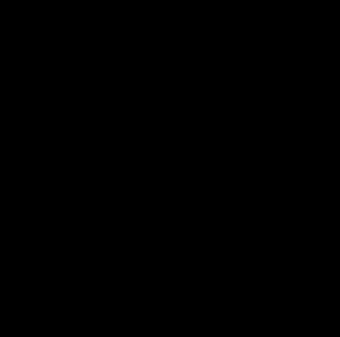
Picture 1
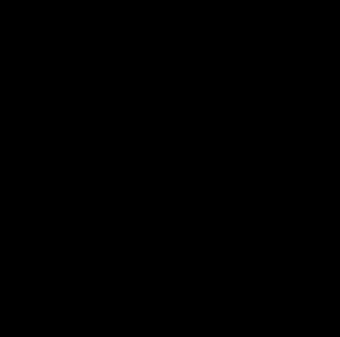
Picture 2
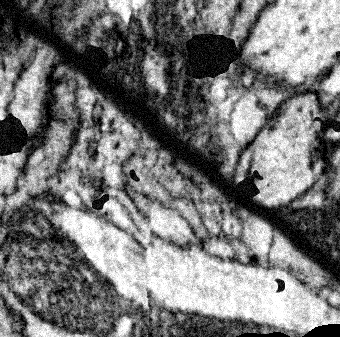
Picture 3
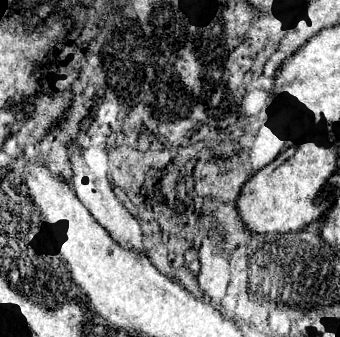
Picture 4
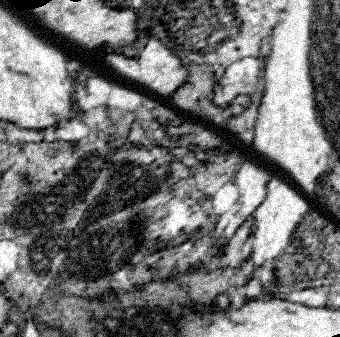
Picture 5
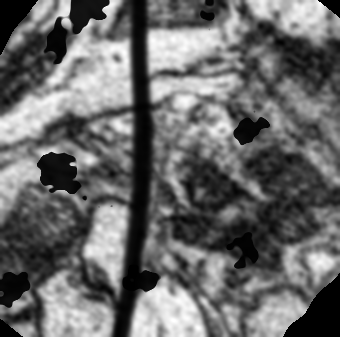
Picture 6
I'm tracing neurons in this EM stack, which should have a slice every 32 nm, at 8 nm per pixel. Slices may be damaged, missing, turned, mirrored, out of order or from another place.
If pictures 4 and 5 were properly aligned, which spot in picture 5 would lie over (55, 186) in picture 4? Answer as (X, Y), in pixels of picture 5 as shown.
(264, 227)

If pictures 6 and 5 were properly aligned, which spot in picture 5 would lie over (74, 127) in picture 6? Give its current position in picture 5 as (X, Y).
(261, 105)

